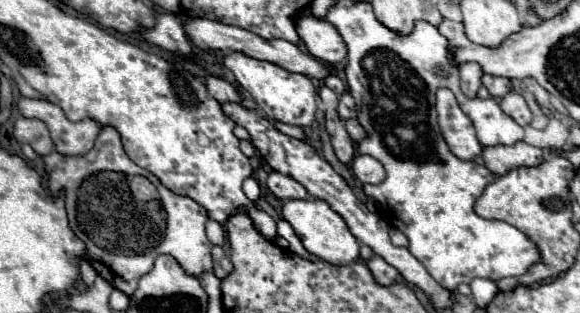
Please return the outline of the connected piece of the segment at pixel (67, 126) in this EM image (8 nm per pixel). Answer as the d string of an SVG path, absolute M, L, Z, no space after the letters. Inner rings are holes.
M21 98L19 112L25 118L41 118L49 126L55 150L61 154L81 156L89 152L101 130L101 126L91 118L83 118L81 122L67 120L63 110L49 100Z

